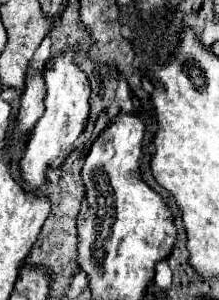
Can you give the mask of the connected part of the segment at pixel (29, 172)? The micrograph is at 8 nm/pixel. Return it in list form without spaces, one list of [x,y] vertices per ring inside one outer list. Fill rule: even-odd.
[[[72,49],[46,63],[44,83],[46,83],[46,97],[44,97],[46,111],[32,129],[24,157],[20,161],[20,173],[30,191],[40,191],[44,185],[48,185],[48,171],[58,169],[68,159],[90,115],[90,105],[88,105],[90,83],[84,71],[74,63]]]

